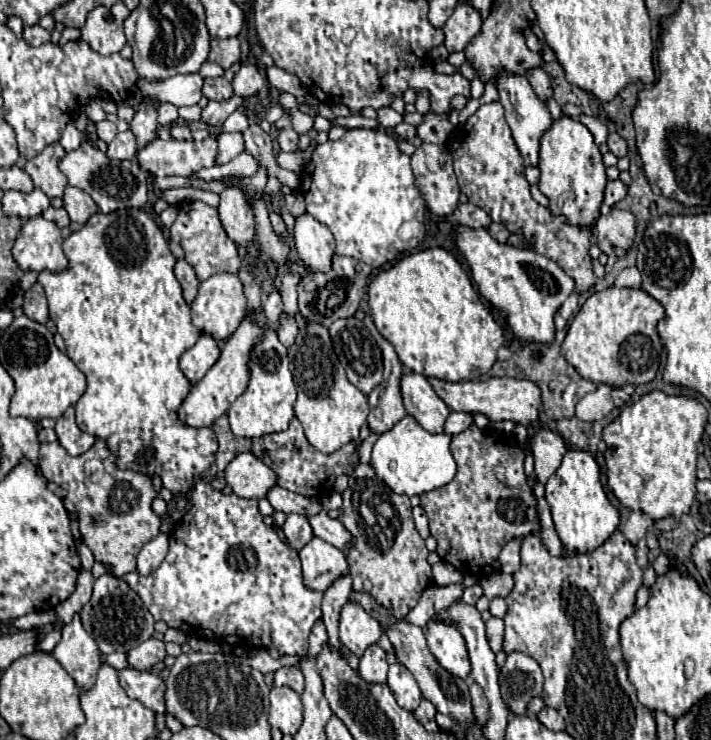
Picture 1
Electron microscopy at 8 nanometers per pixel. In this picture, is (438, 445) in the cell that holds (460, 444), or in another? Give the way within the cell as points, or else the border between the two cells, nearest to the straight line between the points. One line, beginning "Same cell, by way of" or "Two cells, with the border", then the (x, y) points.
Two cells, with the border (420, 496), (423, 493), (428, 493), (448, 485), (455, 478), (456, 463), (450, 450), (452, 436)

